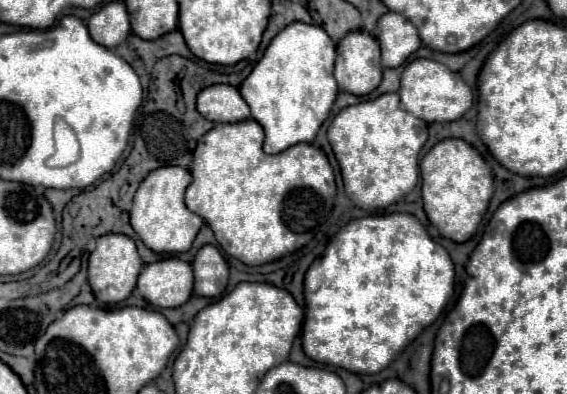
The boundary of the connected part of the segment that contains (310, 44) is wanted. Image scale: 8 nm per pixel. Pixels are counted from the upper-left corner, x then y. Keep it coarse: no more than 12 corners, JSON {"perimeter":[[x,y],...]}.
{"perimeter":[[294,22],[240,86],[266,154],[312,142],[335,43]]}

